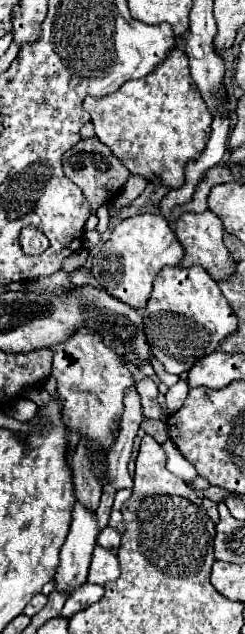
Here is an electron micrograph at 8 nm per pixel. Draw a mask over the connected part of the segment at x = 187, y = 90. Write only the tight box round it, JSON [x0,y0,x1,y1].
[83,48,213,190]

